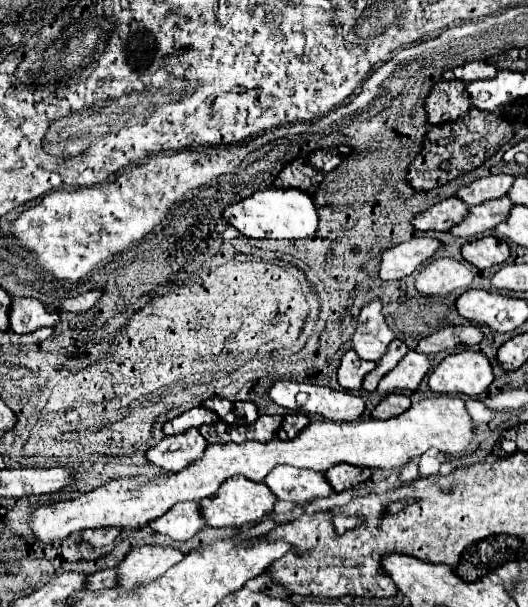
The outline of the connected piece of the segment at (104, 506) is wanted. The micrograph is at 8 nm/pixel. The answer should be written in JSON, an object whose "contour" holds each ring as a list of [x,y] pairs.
{"contour":[[[436,396],[436,398],[426,398],[414,402],[406,412],[400,416],[388,418],[388,420],[356,420],[356,422],[332,422],[332,420],[312,420],[296,438],[292,440],[268,440],[268,442],[256,442],[256,440],[246,440],[246,442],[220,442],[220,444],[206,444],[204,456],[182,468],[180,472],[170,474],[168,478],[144,478],[144,476],[134,476],[134,478],[118,478],[110,480],[104,486],[94,488],[92,492],[80,494],[78,498],[72,500],[62,500],[54,504],[44,504],[34,510],[32,514],[32,528],[38,540],[42,542],[52,542],[52,540],[62,540],[68,538],[74,532],[86,530],[86,528],[106,528],[106,526],[116,526],[116,528],[142,528],[148,522],[156,520],[164,512],[168,512],[174,504],[186,502],[186,500],[202,500],[206,496],[216,494],[216,490],[222,486],[222,482],[230,476],[246,476],[254,482],[262,482],[266,474],[278,466],[278,464],[288,464],[294,468],[306,468],[314,472],[326,472],[328,468],[336,464],[352,464],[360,468],[400,468],[414,456],[422,456],[428,448],[438,448],[442,454],[458,454],[468,448],[468,442],[472,442],[474,430],[472,430],[472,418],[466,412],[466,406],[460,398],[452,396]]]}

